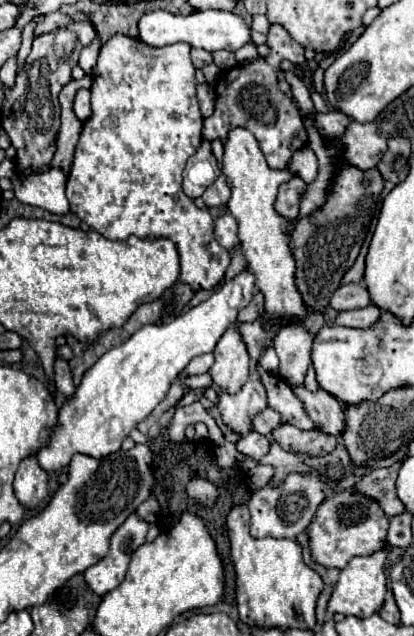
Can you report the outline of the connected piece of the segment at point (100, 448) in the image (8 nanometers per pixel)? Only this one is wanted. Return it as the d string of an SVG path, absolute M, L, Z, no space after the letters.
M245 270L239 276L235 276L233 280L225 282L211 298L207 298L199 306L191 308L187 314L177 316L169 324L147 324L141 330L137 330L127 342L107 350L83 374L83 380L75 388L73 396L69 396L65 400L65 404L61 406L61 410L59 410L59 424L53 428L49 446L41 448L37 452L37 460L39 460L41 468L45 468L45 472L57 472L57 470L65 468L69 464L71 456L77 454L77 452L79 454L89 454L89 456L109 456L109 454L117 452L121 448L121 442L129 436L129 432L139 422L143 422L161 404L161 400L167 396L173 380L191 362L191 358L199 356L199 354L205 354L205 352L213 352L213 348L215 348L217 340L221 338L221 334L231 324L235 324L237 312L251 302L253 286L255 286L255 278L253 278L253 274L249 270Z

